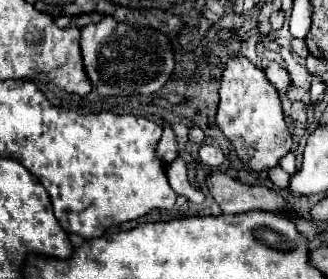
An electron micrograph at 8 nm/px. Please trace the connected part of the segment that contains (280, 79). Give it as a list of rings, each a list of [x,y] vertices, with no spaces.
[[[269,63],[267,65],[267,71],[265,71],[265,77],[279,89],[279,91],[285,91],[289,85],[291,85],[291,79],[289,79],[289,73],[279,65],[279,63]]]

